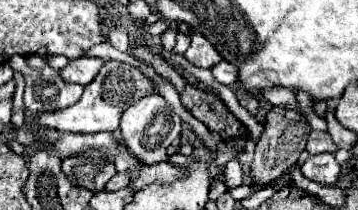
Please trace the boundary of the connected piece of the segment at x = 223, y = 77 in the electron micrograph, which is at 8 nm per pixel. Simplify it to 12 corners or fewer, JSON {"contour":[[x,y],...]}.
{"contour":[[228,61],[212,67],[222,85],[236,85],[236,67]]}

